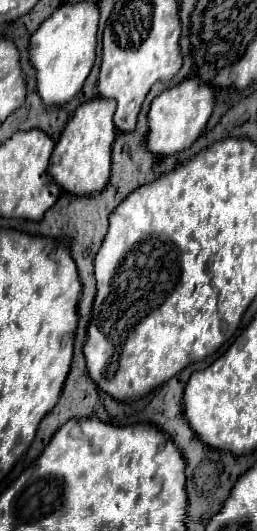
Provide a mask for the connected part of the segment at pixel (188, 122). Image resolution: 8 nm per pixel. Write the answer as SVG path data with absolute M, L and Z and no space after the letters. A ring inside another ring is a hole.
M188 77L178 85L162 91L150 105L148 113L148 149L154 155L174 155L188 149L204 131L214 107L214 91L198 77Z

